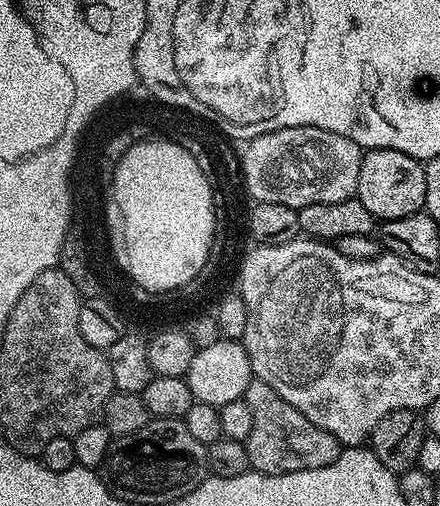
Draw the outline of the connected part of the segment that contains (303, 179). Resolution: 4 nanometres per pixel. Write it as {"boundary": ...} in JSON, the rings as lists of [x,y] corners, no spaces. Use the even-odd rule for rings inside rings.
{"boundary":[[[313,125],[286,127],[253,137],[254,147],[280,147],[280,173],[284,183],[280,189],[290,189],[290,208],[299,211],[310,203],[342,203],[356,197],[358,171],[362,150],[350,139],[334,131],[319,129]]]}

